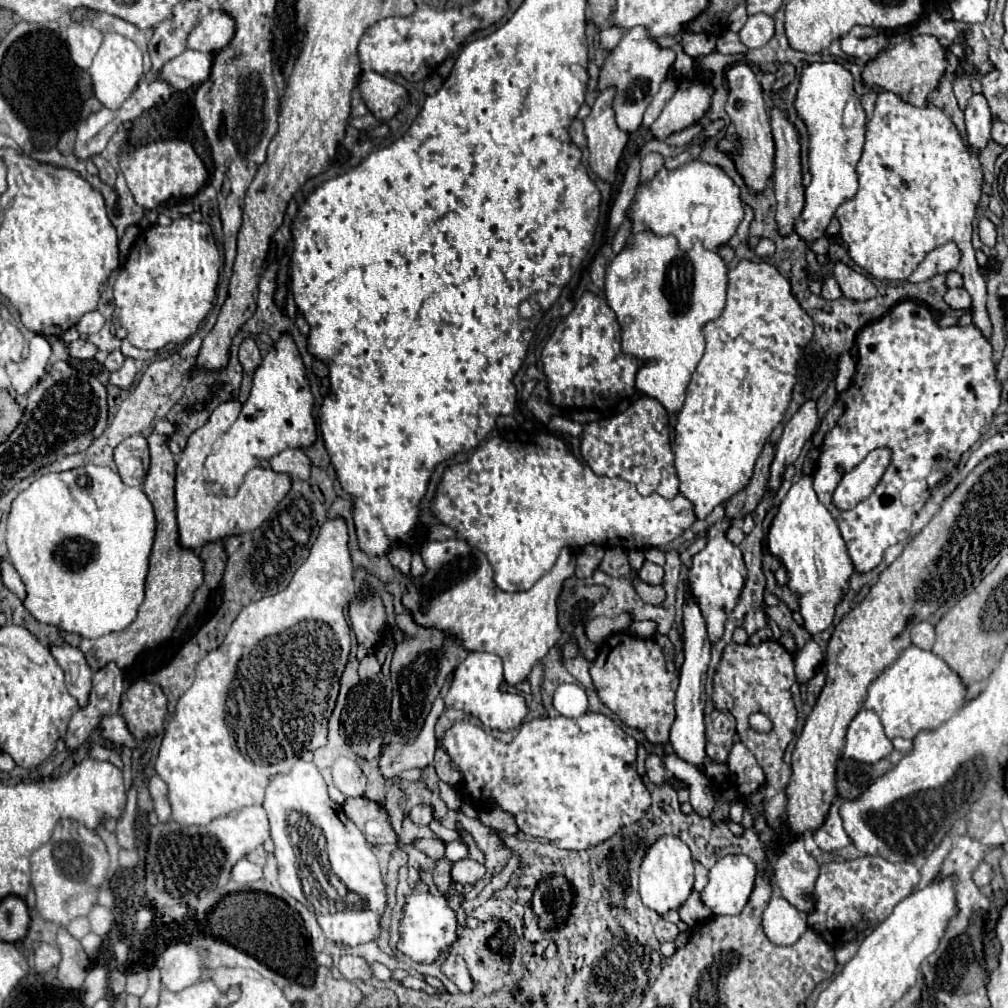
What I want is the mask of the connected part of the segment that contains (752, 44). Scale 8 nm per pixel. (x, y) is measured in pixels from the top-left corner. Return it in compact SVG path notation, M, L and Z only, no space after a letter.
M758 13L748 17L748 21L744 23L744 27L740 29L738 37L740 41L748 47L748 49L758 49L762 45L766 45L774 35L774 21L772 17Z

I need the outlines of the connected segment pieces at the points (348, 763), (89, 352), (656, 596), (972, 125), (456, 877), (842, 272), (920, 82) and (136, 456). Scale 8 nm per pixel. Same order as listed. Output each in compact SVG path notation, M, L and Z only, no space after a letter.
M338 757L332 765L332 781L346 797L360 797L366 791L366 777L356 761Z
M84 339L70 343L68 349L70 349L70 357L76 357L76 359L92 359L98 351L96 345L92 345L90 341L84 341Z
M636 579L636 591L640 595L640 599L644 599L646 603L652 603L652 605L662 605L664 599L666 599L666 593L662 587L654 587L654 585L648 585L640 579Z
M972 95L964 115L966 115L966 131L968 131L970 151L978 155L988 145L990 129L992 129L992 115L990 115L990 107L988 107L986 97Z
M460 859L452 865L452 881L468 885L468 883L478 883L484 877L486 869L484 865L472 861L472 859Z
M844 263L834 265L834 279L838 281L844 297L850 301L866 301L876 297L876 287L870 283L870 279Z
M932 35L910 37L910 39L890 47L882 55L870 59L862 69L862 83L868 89L890 91L890 93L898 95L904 103L910 103L914 107L924 107L926 97L936 89L938 81L942 79L942 75L946 71L944 51L946 49Z
M130 435L126 437L116 449L114 449L114 463L118 467L118 475L126 485L140 487L144 483L144 477L148 473L148 443L142 435Z

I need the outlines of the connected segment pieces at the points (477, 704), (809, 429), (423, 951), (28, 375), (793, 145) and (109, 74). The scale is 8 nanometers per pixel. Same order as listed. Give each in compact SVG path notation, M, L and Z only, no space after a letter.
M470 653L460 667L454 671L452 687L446 695L446 705L452 709L470 709L470 715L480 719L492 731L508 731L521 726L524 717L528 715L528 707L522 695L518 693L504 693L500 687L504 683L502 675L502 661L498 655L492 653Z
M806 403L804 407L800 407L800 411L786 423L782 439L776 445L776 455L774 461L770 465L770 479L768 479L768 489L776 491L782 483L782 475L784 469L788 465L792 465L804 443L812 437L814 429L818 425L818 413L816 413L816 403Z
M418 881L404 903L404 917L400 921L398 949L416 963L434 963L440 953L450 949L458 941L456 913L450 909L446 895L432 895L424 881Z
M36 335L30 341L28 355L18 363L10 361L6 365L6 373L18 395L28 393L32 387L40 383L40 379L46 375L46 363L50 359L50 353L50 343L42 335Z
M780 107L770 109L772 137L776 143L776 169L774 169L774 193L776 193L776 223L780 235L790 235L794 231L794 221L804 209L804 185L802 185L802 167L800 167L800 133L790 123L788 115Z
M106 33L104 41L90 65L90 75L94 83L94 93L98 101L108 109L118 109L134 91L138 79L142 77L142 51L124 35Z

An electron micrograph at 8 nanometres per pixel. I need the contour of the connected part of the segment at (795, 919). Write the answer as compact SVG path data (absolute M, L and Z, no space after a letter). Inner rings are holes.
M774 895L764 911L762 927L774 945L792 945L808 929L808 915L792 907L784 897Z

